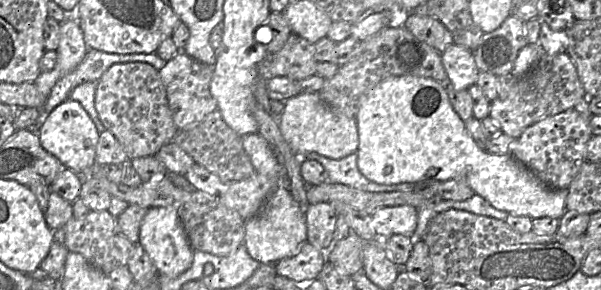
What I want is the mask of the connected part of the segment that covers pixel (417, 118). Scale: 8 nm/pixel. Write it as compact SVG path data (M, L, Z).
M389 77L362 96L355 117L358 130L357 166L369 180L382 185L405 182L451 179L465 180L475 194L493 207L516 216L531 219L551 217L561 219L566 211L568 189L553 189L542 183L525 165L511 154L497 155L478 147L465 122L453 109L442 83L425 77Z

